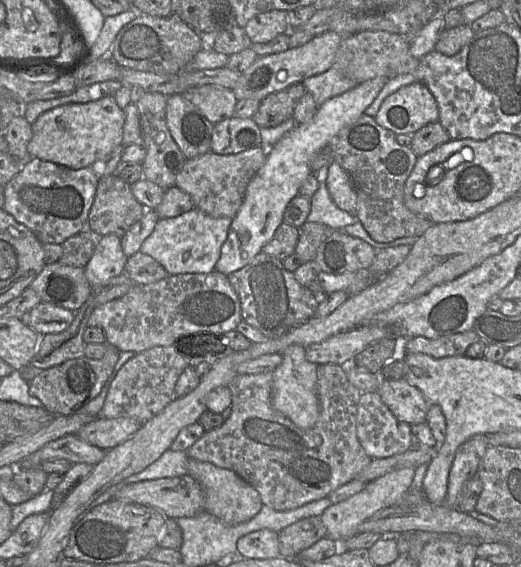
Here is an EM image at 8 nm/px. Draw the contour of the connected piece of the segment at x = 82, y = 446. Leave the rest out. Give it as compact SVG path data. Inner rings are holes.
M68 434L48 442L31 454L25 459L24 466L40 466L41 463L54 459L66 459L72 464L87 463L95 466L103 460L106 452L83 441L77 434Z

